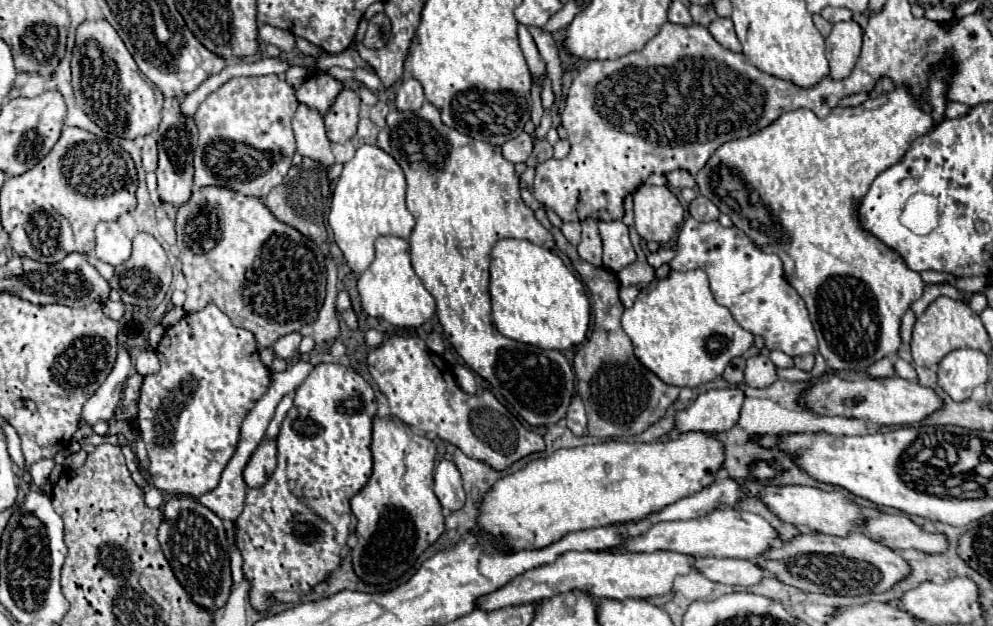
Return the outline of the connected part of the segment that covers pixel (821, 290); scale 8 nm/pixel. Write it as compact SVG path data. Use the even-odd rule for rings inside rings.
M942 61L938 71L930 73L928 85L920 97L914 97L914 93L904 87L896 87L858 107L834 107L826 119L816 117L810 109L782 113L772 125L720 145L704 169L696 173L700 195L708 197L720 213L726 213L762 251L780 255L788 283L794 285L798 295L806 301L818 335L820 353L828 367L836 371L854 371L856 367L856 371L864 373L878 359L896 353L902 345L900 321L910 305L922 297L926 287L920 273L908 269L894 249L860 227L856 205L878 173L900 163L916 137L930 133L944 121L948 75L950 69L946 61ZM924 101L928 101L932 111L920 109Z

